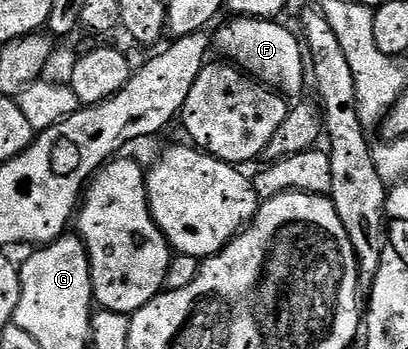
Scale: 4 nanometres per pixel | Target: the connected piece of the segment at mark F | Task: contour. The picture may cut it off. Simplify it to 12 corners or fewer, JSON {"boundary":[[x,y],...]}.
{"boundary":[[229,19],[213,44],[287,98],[307,81],[302,43],[278,21]]}

